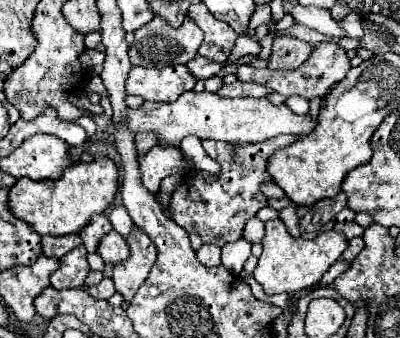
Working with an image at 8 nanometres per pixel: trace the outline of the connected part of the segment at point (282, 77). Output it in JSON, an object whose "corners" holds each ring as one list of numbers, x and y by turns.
{"corners":[[320,42,320,44,314,44,312,56,298,70,268,70,268,68,258,70,252,66,240,66,238,80,240,82,258,82,258,84,264,84,264,86,276,90,278,94,284,94,284,96,298,94,298,96,310,100,314,96,326,96,328,90,334,84,338,84,348,74,350,68,352,68,350,58,336,42]]}

